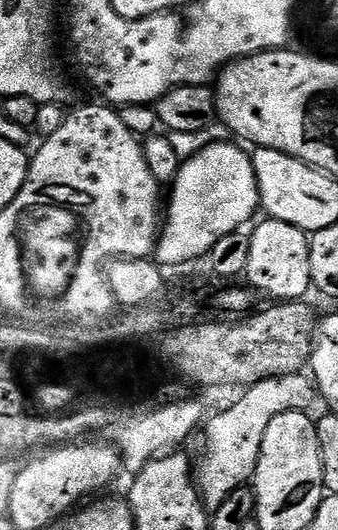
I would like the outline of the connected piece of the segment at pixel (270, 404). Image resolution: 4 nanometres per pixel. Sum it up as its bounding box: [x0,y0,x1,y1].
[197,374,317,509]

